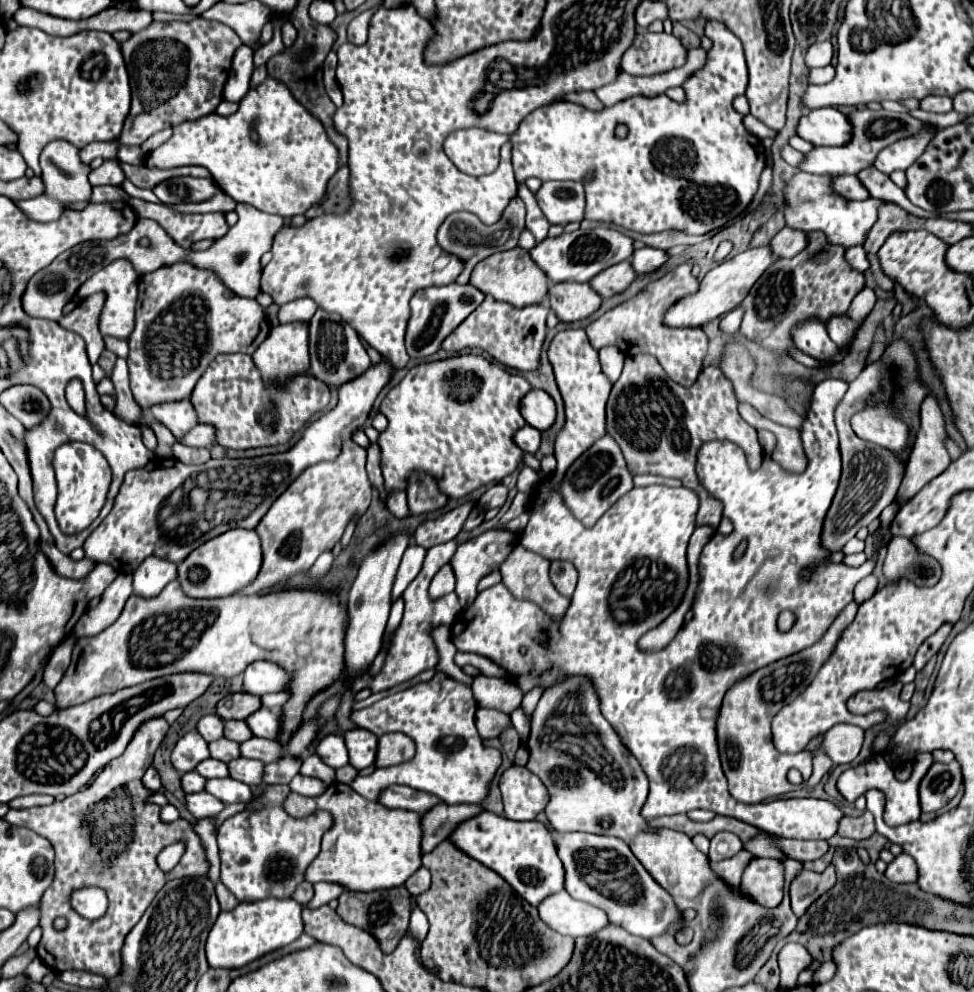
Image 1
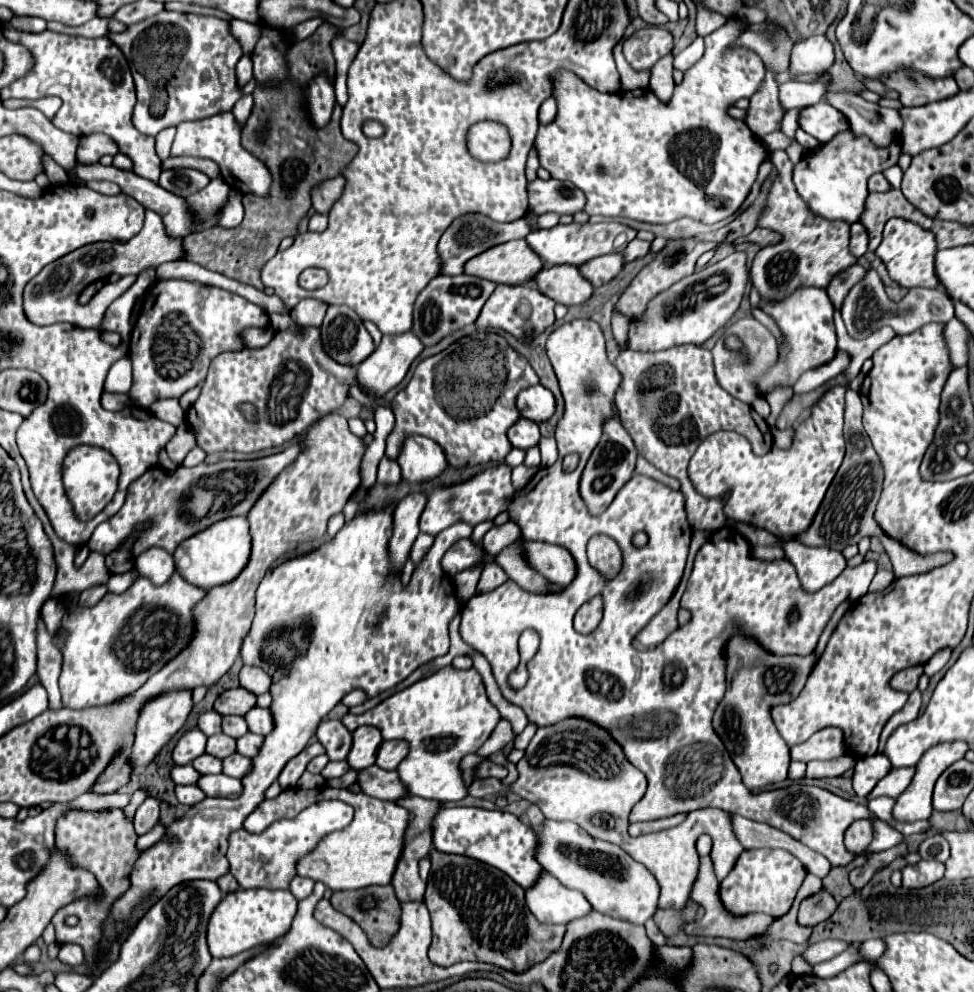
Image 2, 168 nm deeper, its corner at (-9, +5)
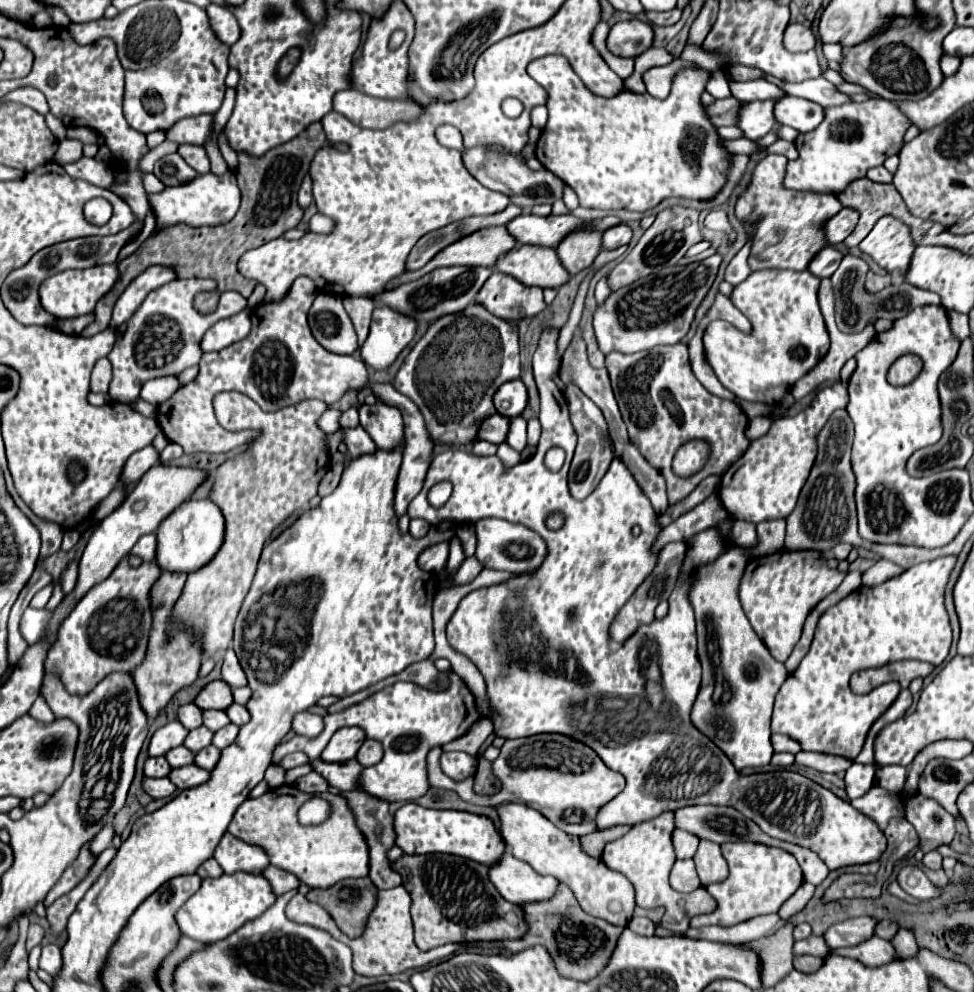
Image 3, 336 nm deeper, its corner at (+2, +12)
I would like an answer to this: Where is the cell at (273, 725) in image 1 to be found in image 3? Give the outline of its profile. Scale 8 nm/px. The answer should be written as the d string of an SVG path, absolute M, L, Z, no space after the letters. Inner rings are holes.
M232 703L232 705L226 709L226 715L228 715L228 719L230 719L234 725L244 725L246 721L250 721L250 715L246 713L246 707L244 707L244 705Z

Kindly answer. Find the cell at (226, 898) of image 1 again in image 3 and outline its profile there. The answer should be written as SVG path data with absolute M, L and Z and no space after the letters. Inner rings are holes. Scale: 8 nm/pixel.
M208 859L208 861L204 861L204 863L198 867L196 873L204 879L204 877L218 877L218 875L222 875L224 871L222 871L222 867L216 863L216 859Z

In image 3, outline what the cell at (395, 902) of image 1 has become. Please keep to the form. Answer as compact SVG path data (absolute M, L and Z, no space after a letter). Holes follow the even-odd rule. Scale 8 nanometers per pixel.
M368 877L344 879L328 889L310 889L306 899L322 905L342 933L348 937L358 937L362 935L370 909L374 909L376 891L378 889Z

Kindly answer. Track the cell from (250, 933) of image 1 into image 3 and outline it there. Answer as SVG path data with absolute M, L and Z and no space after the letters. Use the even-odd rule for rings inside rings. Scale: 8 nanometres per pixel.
M232 873L220 875L218 879L202 879L202 887L194 893L176 913L176 923L184 935L200 941L212 943L220 937L228 937L236 929L240 929L246 921L264 913L276 895L270 889L270 883L262 875L254 873Z

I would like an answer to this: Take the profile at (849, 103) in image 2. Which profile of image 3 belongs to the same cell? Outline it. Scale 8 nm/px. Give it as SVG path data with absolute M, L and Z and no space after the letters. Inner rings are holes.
M764 75L766 81L778 85L784 89L786 95L794 95L794 97L804 97L808 101L814 101L814 103L820 103L824 107L830 107L830 105L842 105L842 103L848 103L850 97L840 93L830 81L826 81L824 77L816 77L816 79L808 79L808 81L802 81L802 83L786 83L786 81L780 81L772 75Z

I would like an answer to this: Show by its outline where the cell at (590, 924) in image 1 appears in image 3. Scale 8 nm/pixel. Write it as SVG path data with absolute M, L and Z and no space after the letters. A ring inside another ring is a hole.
M504 851L500 861L490 867L488 875L498 893L516 905L526 901L542 901L554 895L554 889L558 885L554 877L538 875L528 863L518 861L508 851Z

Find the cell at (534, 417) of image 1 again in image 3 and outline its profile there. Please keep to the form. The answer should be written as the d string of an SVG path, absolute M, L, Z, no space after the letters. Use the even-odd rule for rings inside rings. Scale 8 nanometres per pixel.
M520 379L504 383L494 395L496 413L500 413L508 419L520 415L526 405L528 405L528 393L526 393L526 387Z

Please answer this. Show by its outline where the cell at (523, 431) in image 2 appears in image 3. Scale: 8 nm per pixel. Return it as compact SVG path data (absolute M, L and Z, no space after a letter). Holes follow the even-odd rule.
M494 413L488 419L482 421L480 429L478 429L478 439L490 441L490 443L502 443L506 439L506 429L508 429L508 419Z

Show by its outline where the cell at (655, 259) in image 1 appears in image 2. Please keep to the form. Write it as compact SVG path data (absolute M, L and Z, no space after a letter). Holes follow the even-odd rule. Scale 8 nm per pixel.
M635 238L633 242L627 244L627 248L625 248L625 252L623 252L623 258L625 258L625 262L633 262L633 260L637 260L637 258L647 256L649 250L651 250L651 244L649 244L649 242L643 242L643 240Z

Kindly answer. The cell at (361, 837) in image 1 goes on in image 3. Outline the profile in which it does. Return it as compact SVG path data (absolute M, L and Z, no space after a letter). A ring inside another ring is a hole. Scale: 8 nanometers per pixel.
M282 785L278 789L266 791L258 799L244 801L234 813L228 831L250 845L262 847L270 859L270 865L294 873L300 883L308 887L328 889L330 885L334 885L334 881L348 877L366 877L366 839L362 837L362 833L358 833L354 817L350 817L350 809L346 809L346 801L328 791L320 797L330 803L330 817L320 825L298 823L298 809L306 803L306 793L298 791L294 785Z

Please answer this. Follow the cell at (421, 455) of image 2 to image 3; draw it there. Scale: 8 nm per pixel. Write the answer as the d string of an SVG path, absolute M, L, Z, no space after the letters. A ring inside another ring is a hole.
M377 399L372 407L360 407L360 425L368 431L368 435L380 449L390 451L392 447L404 445L402 415L396 407L390 407L384 401Z

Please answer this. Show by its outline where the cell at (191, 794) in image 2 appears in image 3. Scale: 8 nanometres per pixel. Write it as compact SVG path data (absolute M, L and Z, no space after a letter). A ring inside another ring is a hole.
M142 777L142 789L152 797L152 799L160 799L160 797L170 797L174 793L174 785L168 777L162 779L150 779L150 777Z

